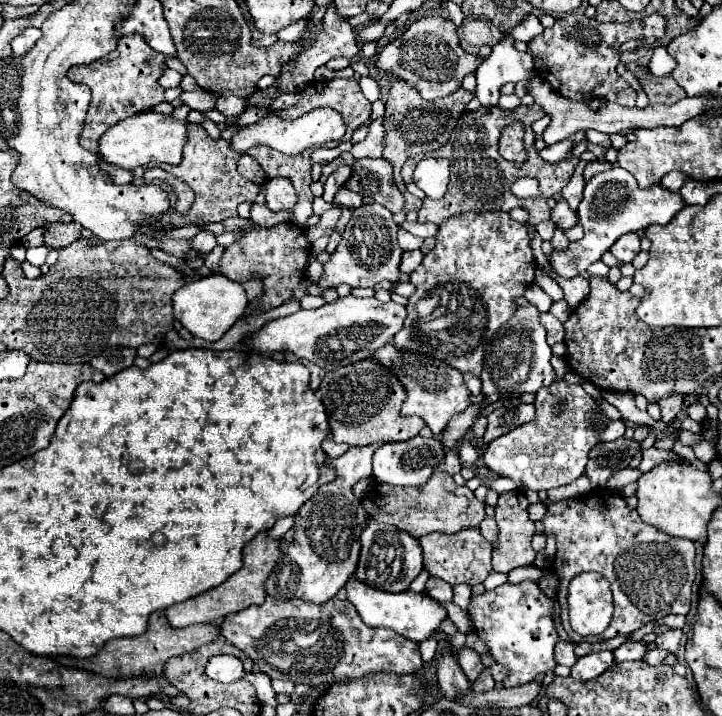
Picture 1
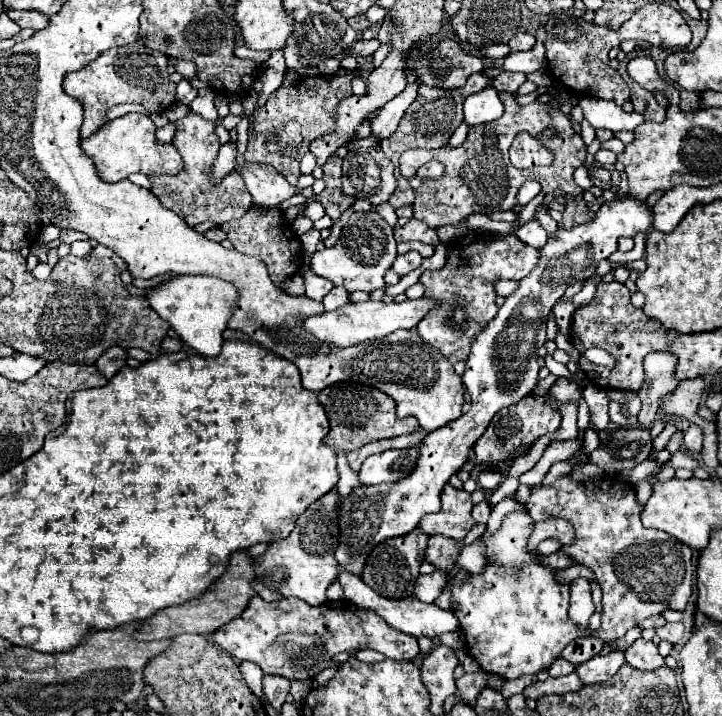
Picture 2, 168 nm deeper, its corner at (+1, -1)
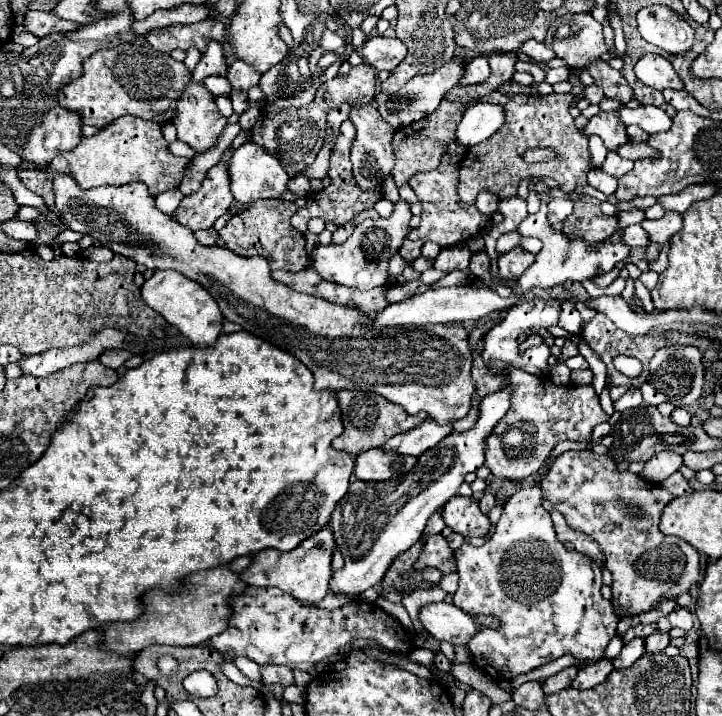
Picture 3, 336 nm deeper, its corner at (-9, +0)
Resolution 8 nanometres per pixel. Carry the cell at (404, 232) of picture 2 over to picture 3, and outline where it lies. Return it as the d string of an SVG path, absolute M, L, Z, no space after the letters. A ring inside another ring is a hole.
M438 165L434 171L418 173L412 177L410 187L416 191L418 199L422 201L424 211L422 211L420 227L412 229L410 235L407 235L408 239L432 241L432 243L438 243L440 247L450 247L450 245L468 241L470 237L474 237L488 225L488 219L484 215L480 215L474 205L464 205L464 207L458 205L456 173L458 173L458 165Z

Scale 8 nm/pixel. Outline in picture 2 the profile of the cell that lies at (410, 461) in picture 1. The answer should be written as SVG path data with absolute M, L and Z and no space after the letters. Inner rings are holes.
M418 448L386 450L380 454L368 456L358 472L358 478L362 484L396 482L414 470L416 460L418 460Z

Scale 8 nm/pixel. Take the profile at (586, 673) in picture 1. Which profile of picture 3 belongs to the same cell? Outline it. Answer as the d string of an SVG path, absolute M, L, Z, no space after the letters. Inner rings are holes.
M636 637L630 643L626 643L620 651L620 655L612 661L614 669L622 669L622 667L632 667L636 663L636 659L644 653L644 639Z

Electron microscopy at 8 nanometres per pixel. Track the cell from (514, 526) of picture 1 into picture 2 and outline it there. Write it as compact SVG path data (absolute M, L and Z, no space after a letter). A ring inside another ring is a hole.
M548 518L546 522L536 522L534 532L528 540L528 550L536 550L536 546L546 538L556 538L562 544L570 544L570 542L574 542L574 528L566 520L558 520L558 518Z

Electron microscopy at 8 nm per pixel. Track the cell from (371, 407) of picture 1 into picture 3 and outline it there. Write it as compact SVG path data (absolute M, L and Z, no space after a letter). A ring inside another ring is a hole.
M338 391L336 399L338 399L338 407L342 411L344 433L332 441L332 447L340 449L340 451L348 451L352 457L368 451L372 447L384 445L390 437L394 437L398 433L406 433L406 431L418 427L420 423L424 423L428 418L428 413L424 411L416 415L408 415L400 405L390 403L388 399L384 399L376 393L370 395L368 391Z

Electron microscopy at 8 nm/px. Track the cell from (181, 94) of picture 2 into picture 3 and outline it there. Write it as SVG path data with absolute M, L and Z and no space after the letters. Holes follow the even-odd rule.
M210 41L206 53L202 55L200 63L192 71L192 81L202 83L204 77L216 75L226 77L227 73L228 65L226 65L226 59L224 59L224 53L222 53L222 45L216 43L216 41Z

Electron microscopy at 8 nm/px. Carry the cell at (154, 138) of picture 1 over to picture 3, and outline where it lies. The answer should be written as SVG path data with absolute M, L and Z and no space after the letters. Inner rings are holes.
M124 115L124 117L118 117L116 121L112 121L110 125L106 125L94 137L82 137L82 143L76 149L72 149L68 153L60 153L60 157L56 157L56 161L52 161L48 173L24 169L24 171L18 171L18 175L20 175L22 183L30 191L38 193L50 209L54 209L54 205L52 205L52 175L56 171L72 173L82 189L144 181L148 185L150 193L156 197L162 191L178 189L178 185L186 173L186 167L190 165L190 159L186 159L186 157L172 157L166 151L166 145L168 143L164 141L160 127L154 121L146 121L146 119L140 119L134 115Z

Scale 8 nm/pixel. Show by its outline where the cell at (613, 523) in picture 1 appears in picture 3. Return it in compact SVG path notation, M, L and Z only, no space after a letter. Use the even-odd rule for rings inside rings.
M586 449L586 451L566 451L566 453L562 453L562 455L552 463L548 475L542 479L540 489L542 489L542 505L544 505L546 511L560 511L560 513L566 517L566 521L568 521L568 525L570 525L572 529L584 531L586 535L590 535L590 537L600 545L600 549L602 549L602 553L604 553L604 559L606 559L606 567L608 567L608 571L612 571L612 605L614 605L614 611L616 611L618 617L634 617L634 615L646 613L646 611L650 611L650 609L656 609L656 605L660 605L662 601L666 601L666 599L678 599L678 595L688 593L688 591L698 583L698 577L700 577L700 567L698 567L698 557L700 557L700 555L698 555L698 551L696 551L690 543L684 543L682 539L672 537L672 535L664 535L664 533L660 533L660 529L658 529L662 509L666 507L666 503L668 503L670 499L674 499L674 495L670 495L668 491L664 491L660 485L650 483L650 481L646 481L646 479L642 479L640 475L634 475L634 473L630 473L630 471L616 471L616 463L614 463L608 455L596 455L596 453L592 453L590 449Z

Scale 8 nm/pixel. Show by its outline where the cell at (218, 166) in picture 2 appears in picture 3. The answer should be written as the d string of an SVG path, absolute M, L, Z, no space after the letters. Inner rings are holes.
M220 161L208 171L200 191L182 199L180 207L174 211L174 217L192 231L210 229L214 221L228 211L232 201L228 163Z

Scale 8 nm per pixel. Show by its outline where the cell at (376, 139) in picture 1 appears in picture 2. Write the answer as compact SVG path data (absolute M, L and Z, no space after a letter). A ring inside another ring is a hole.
M410 80L408 86L404 88L402 94L398 94L396 98L392 98L390 102L386 102L386 106L382 106L378 110L378 114L374 116L372 120L372 136L370 138L364 138L364 140L356 140L356 142L350 142L350 150L356 150L356 148L368 148L370 144L374 144L374 140L384 140L388 138L400 124L404 112L408 110L408 106L416 100L418 96L418 80Z

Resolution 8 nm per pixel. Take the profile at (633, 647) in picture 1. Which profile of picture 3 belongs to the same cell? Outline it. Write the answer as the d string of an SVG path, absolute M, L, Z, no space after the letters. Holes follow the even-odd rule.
M652 633L652 635L648 635L646 639L644 639L644 643L646 643L646 651L648 653L662 653L666 647L668 647L668 643L670 643L670 635L668 633Z

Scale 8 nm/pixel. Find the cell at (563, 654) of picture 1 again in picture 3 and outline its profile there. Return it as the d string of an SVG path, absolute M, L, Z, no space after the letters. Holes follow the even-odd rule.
M566 667L566 669L562 669L560 673L556 673L556 675L548 677L548 679L542 683L544 695L550 695L550 693L558 693L558 691L562 691L562 689L570 687L570 683L574 681L576 673L578 673L578 669L576 669L576 667Z

